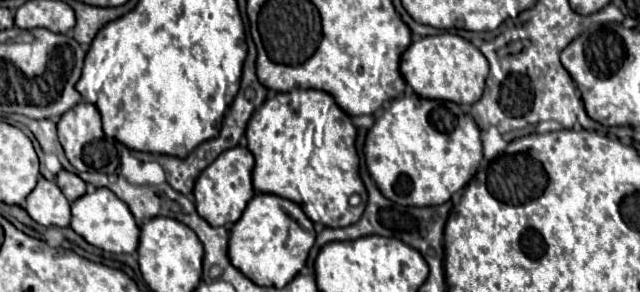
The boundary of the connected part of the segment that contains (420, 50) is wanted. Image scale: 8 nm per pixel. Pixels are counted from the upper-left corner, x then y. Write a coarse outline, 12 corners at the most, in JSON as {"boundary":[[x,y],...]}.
{"boundary":[[455,33],[401,55],[419,97],[475,103],[489,63]]}

